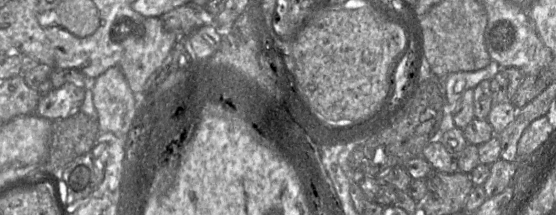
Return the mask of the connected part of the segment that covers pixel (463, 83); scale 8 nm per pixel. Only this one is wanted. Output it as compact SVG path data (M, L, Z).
M492 61L486 68L472 72L456 72L445 77L445 115L431 142L440 142L446 131L455 128L453 109L465 91L474 89L483 80L491 80L496 72L497 66Z

